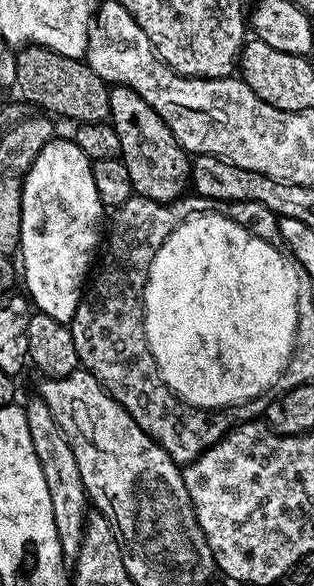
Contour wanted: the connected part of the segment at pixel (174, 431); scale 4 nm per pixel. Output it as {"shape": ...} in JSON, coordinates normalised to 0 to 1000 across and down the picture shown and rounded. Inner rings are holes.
{"shape":[[[424,333],[411,343],[389,346],[389,353],[354,358],[357,386],[338,391],[344,427],[331,432],[331,447],[322,449],[318,461],[312,461],[315,452],[303,461],[306,474],[299,474],[299,466],[287,480],[287,491],[258,505],[248,524],[236,531],[236,544],[223,551],[236,572],[236,592],[248,592],[248,613],[258,625],[293,637],[299,647],[312,647],[312,654],[328,664],[417,708],[427,722],[439,722],[439,729],[452,729],[459,741],[490,756],[513,759],[541,776],[541,783],[576,797],[631,783],[631,776],[653,773],[682,756],[707,751],[736,732],[752,730],[758,712],[745,705],[688,708],[688,701],[675,701],[675,708],[618,706],[592,688],[561,691],[538,683],[535,671],[522,669],[522,660],[510,657],[510,647],[484,623],[484,611],[471,606],[471,592],[465,592],[471,561],[459,555],[459,548],[465,548],[459,544],[459,510],[446,507],[446,493],[462,471],[459,451],[478,442],[478,435],[500,428],[513,406],[541,401],[557,381],[576,372],[589,374],[592,369],[631,360],[675,358],[710,360],[732,375],[758,379],[777,391],[796,392],[815,406],[860,415],[876,425],[904,425],[889,372],[834,346],[809,346],[806,341],[688,343],[621,333],[589,333],[570,343],[529,345]]]}

